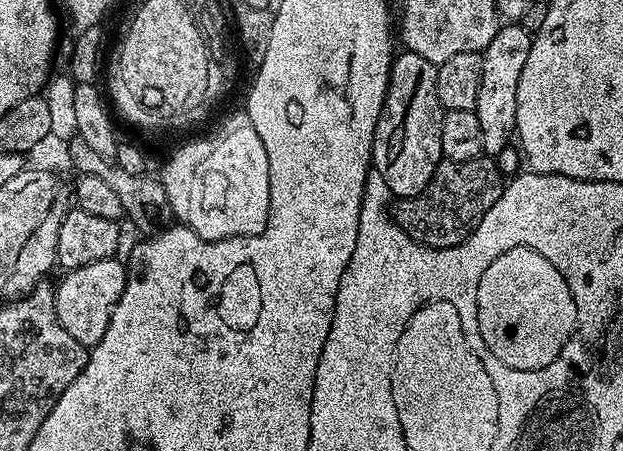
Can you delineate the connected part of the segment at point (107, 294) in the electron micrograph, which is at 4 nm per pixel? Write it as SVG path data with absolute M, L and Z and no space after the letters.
M118 257L97 260L97 264L85 264L85 268L68 270L55 286L55 307L61 328L85 347L96 346L109 328L113 308L121 300L121 292L127 287L127 268Z

